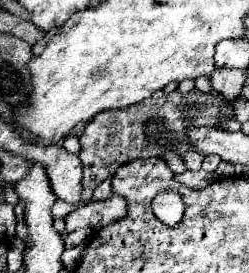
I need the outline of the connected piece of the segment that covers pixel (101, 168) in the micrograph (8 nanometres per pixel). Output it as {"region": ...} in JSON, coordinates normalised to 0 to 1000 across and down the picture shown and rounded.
{"region":[[[639,330],[606,344],[590,366],[534,381],[526,396],[486,396],[478,410],[406,410],[349,454],[341,491],[317,505],[325,520],[317,579],[333,593],[333,681],[390,689],[414,659],[446,652],[486,601],[510,601],[526,586],[647,571],[663,549],[695,549],[711,564],[767,549],[751,520],[751,476],[767,462],[888,469],[896,440],[936,432],[904,425],[880,403],[880,388],[888,359],[863,344],[823,344],[799,330],[767,344],[727,344],[719,330],[663,344],[655,330]]]}

